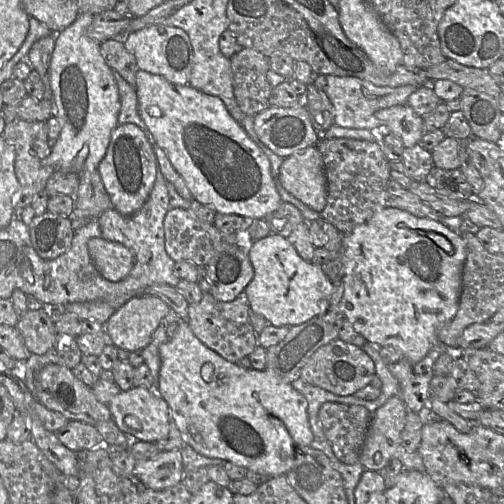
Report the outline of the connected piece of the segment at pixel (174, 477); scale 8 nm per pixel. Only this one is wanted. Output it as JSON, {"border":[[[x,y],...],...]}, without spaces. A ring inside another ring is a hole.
{"border":[[[181,450],[161,451],[155,458],[138,460],[133,476],[154,490],[179,484],[184,476]]]}

